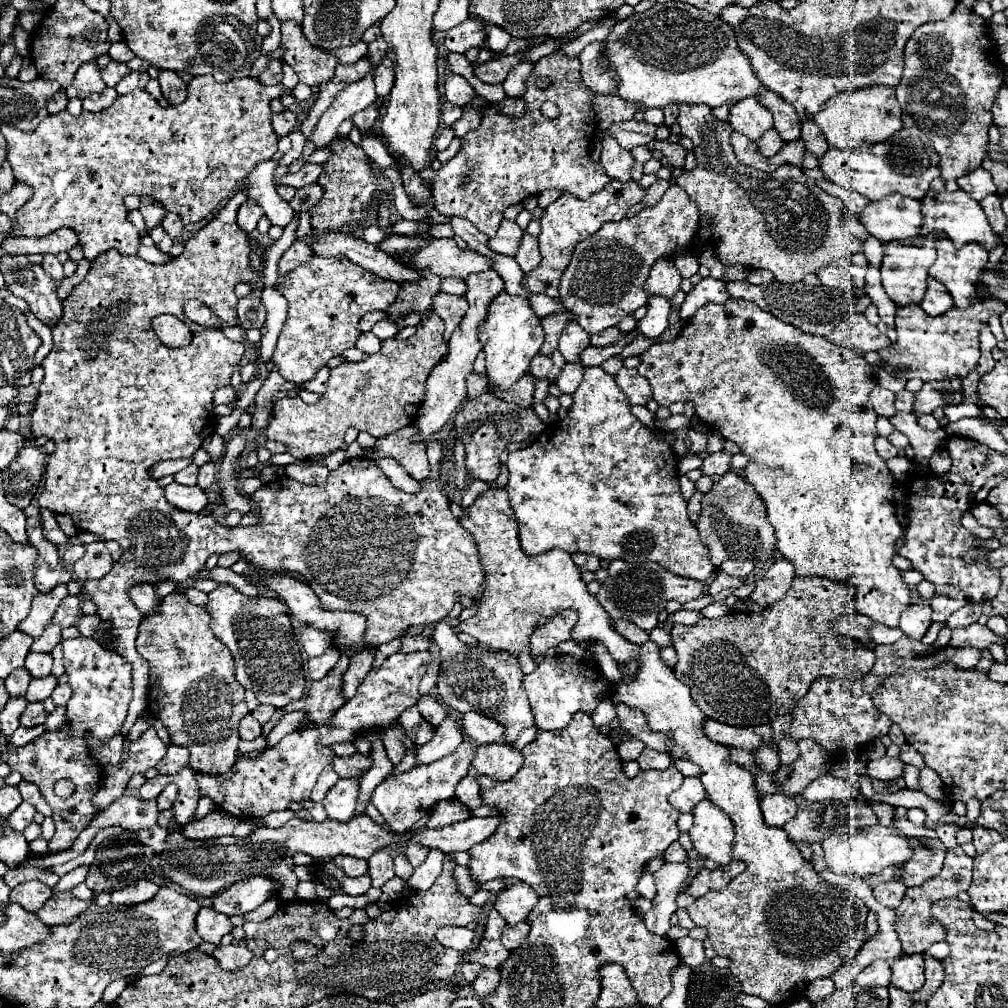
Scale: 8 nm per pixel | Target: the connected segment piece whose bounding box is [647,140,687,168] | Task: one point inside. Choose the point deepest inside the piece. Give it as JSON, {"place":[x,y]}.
{"place":[675,153]}

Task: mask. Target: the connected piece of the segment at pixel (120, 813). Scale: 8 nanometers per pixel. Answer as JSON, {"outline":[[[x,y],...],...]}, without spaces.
{"outline":[[[121,796],[107,810],[97,814],[97,818],[81,832],[81,836],[77,838],[77,842],[73,844],[71,850],[51,852],[45,860],[29,856],[29,860],[25,860],[25,864],[35,866],[35,868],[41,868],[43,864],[45,864],[45,868],[55,866],[55,864],[65,864],[65,862],[77,858],[79,854],[83,854],[87,850],[89,842],[103,828],[111,828],[111,826],[121,826],[121,828],[127,828],[127,830],[151,828],[151,826],[157,824],[157,814],[159,814],[159,810],[157,810],[155,800],[141,800],[141,798],[133,798],[133,796]]]}

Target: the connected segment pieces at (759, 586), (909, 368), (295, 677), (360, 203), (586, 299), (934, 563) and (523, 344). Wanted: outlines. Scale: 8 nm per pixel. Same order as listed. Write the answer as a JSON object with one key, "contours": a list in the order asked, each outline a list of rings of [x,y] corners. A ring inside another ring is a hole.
{"contours":[[[[781,558],[781,560],[773,562],[773,566],[765,572],[765,576],[755,584],[753,594],[745,600],[737,600],[733,610],[747,612],[747,602],[755,602],[761,606],[775,604],[789,590],[793,578],[795,578],[795,568],[793,568],[793,564],[789,564],[789,560]]],[[[985,298],[981,302],[971,304],[969,308],[949,308],[949,312],[931,318],[917,304],[905,306],[897,310],[897,342],[889,348],[879,350],[883,370],[893,376],[905,378],[921,378],[929,380],[949,380],[949,378],[965,378],[979,364],[979,334],[981,325],[987,323],[992,315],[1002,315],[1007,308],[1005,302],[995,298]]],[[[219,584],[213,592],[209,592],[205,610],[211,616],[209,626],[213,634],[233,652],[235,678],[245,690],[251,690],[261,704],[271,704],[275,708],[303,698],[303,660],[293,634],[289,610],[281,600],[263,596],[249,598],[229,584]]],[[[335,134],[335,140],[331,140],[327,148],[331,150],[331,156],[327,162],[323,162],[325,172],[317,180],[317,184],[323,188],[323,196],[319,204],[309,210],[311,228],[341,230],[351,222],[363,222],[369,218],[369,206],[377,196],[377,174],[373,164],[369,164],[369,158],[365,158],[363,148],[353,146],[347,136]]],[[[673,184],[665,196],[661,198],[659,204],[641,210],[633,218],[623,218],[621,222],[607,222],[603,224],[593,236],[583,240],[581,244],[575,246],[573,258],[561,278],[561,302],[567,310],[571,310],[579,324],[585,328],[587,334],[597,334],[603,332],[609,326],[617,326],[623,316],[633,314],[639,306],[647,304],[647,292],[643,290],[643,284],[649,276],[649,270],[653,262],[657,262],[663,256],[677,256],[677,254],[689,254],[695,252],[693,246],[693,236],[697,232],[697,222],[699,222],[699,210],[697,206],[689,200],[687,192],[681,190],[681,186]]],[[[930,471],[922,473],[922,477],[920,475],[917,479],[915,477],[916,482],[920,484],[920,492],[907,492],[905,495],[911,506],[911,522],[903,534],[903,544],[897,550],[897,554],[911,560],[913,568],[919,570],[925,576],[925,580],[935,586],[935,596],[929,600],[933,608],[933,620],[945,622],[955,610],[967,604],[979,604],[995,598],[1001,586],[999,570],[989,568],[989,564],[985,564],[987,552],[979,554],[973,560],[973,564],[963,562],[963,554],[967,550],[973,548],[979,550],[983,546],[983,542],[971,532],[967,532],[961,524],[961,516],[972,508],[971,503],[974,502],[975,495],[983,484],[981,486],[971,484],[971,480],[965,480],[955,472],[935,477]],[[959,496],[969,496],[969,498],[959,498]]],[[[501,292],[497,300],[489,304],[489,318],[485,320],[485,324],[481,324],[479,338],[487,360],[489,392],[495,394],[495,388],[509,388],[529,370],[533,356],[541,350],[545,332],[541,328],[541,318],[533,312],[533,308],[529,308],[529,300]]]]}

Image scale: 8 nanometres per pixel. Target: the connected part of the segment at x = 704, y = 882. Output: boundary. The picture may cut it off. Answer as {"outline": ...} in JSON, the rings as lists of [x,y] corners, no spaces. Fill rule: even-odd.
{"outline":[[[731,860],[731,864],[725,864],[725,866],[719,866],[717,870],[707,870],[707,868],[701,868],[695,878],[689,882],[687,886],[687,894],[691,894],[693,898],[699,898],[701,894],[707,894],[711,890],[721,890],[725,888],[735,876],[739,876],[747,866],[739,860]]]}

